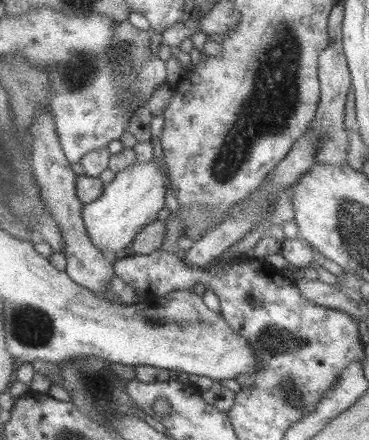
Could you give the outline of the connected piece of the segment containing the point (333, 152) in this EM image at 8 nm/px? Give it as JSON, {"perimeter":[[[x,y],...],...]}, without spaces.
{"perimeter":[[[327,46],[318,54],[317,78],[320,86],[320,97],[317,103],[316,112],[309,121],[306,130],[309,135],[318,137],[318,147],[314,152],[314,164],[327,164],[331,166],[345,166],[347,162],[347,134],[345,132],[345,122],[343,121],[343,103],[351,84],[351,75],[346,65],[346,58],[343,53],[339,53]]]}

